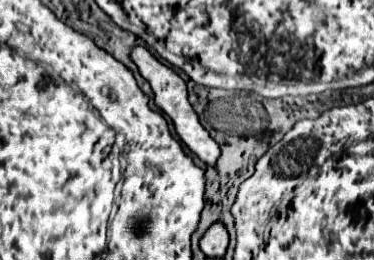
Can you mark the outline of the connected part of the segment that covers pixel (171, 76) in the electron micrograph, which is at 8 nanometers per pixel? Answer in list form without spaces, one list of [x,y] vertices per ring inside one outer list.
[[[135,47],[131,59],[133,59],[135,65],[139,67],[139,73],[149,81],[149,85],[151,85],[151,89],[153,89],[153,93],[155,93],[155,97],[153,97],[155,105],[157,105],[165,115],[171,117],[171,121],[173,121],[173,125],[175,125],[175,131],[177,131],[177,135],[181,137],[181,141],[183,141],[199,159],[203,159],[203,161],[209,163],[209,165],[215,165],[217,155],[219,155],[219,147],[217,147],[217,143],[211,139],[211,135],[207,133],[207,129],[201,125],[201,121],[199,121],[195,109],[193,109],[191,103],[187,101],[187,87],[185,87],[185,81],[183,81],[173,69],[169,69],[169,67],[163,65],[163,63],[159,63],[145,47]]]

